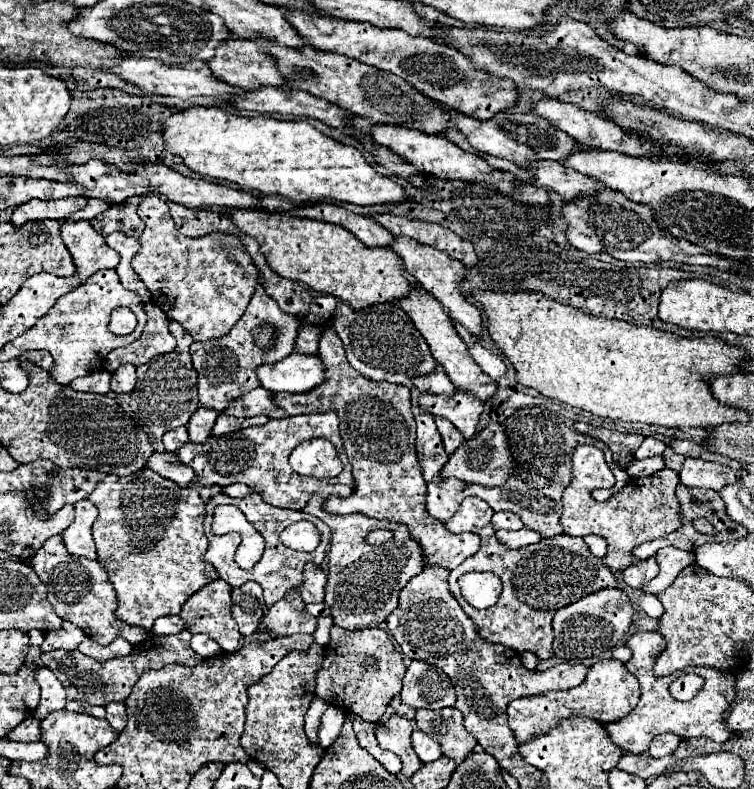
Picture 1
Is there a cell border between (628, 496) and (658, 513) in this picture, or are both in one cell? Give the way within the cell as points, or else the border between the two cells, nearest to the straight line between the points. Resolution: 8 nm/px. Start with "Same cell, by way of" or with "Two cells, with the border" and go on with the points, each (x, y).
Same cell, by way of (654, 516)

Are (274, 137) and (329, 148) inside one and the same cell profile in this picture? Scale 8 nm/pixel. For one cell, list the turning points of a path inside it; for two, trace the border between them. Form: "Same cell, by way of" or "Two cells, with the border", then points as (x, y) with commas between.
Same cell, by way of (290, 147)

